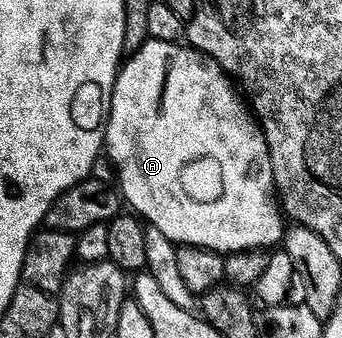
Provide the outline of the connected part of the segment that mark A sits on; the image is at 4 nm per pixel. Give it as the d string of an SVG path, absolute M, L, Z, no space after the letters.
M147 40L146 44L123 64L119 72L118 82L114 85L114 98L110 104L110 120L106 122L104 149L108 157L110 153L111 163L118 168L118 177L122 180L120 193L125 204L129 208L131 205L135 209L131 210L143 222L164 231L164 235L168 235L168 239L175 245L179 247L191 245L197 249L207 249L213 253L229 255L231 253L246 253L250 250L270 251L283 244L284 213L280 208L279 198L276 196L272 159L268 151L266 134L263 133L262 126L258 124L251 106L240 96L235 82L223 73L221 67L211 61L205 53L199 53L198 50L189 48L182 43L173 45L172 43Z

